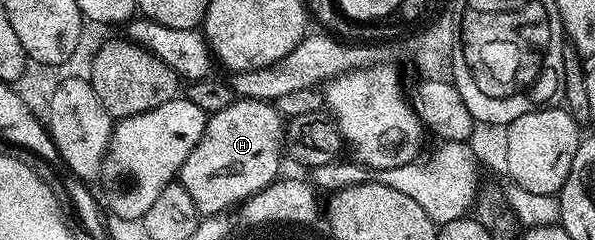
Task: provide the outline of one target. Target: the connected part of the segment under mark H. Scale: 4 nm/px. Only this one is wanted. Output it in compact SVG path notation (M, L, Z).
M232 100L229 107L208 116L207 126L197 147L189 151L189 159L185 159L185 163L179 168L177 181L192 195L193 203L200 214L210 215L230 210L230 205L238 206L280 176L283 141L285 145L285 121L274 104L265 101Z

